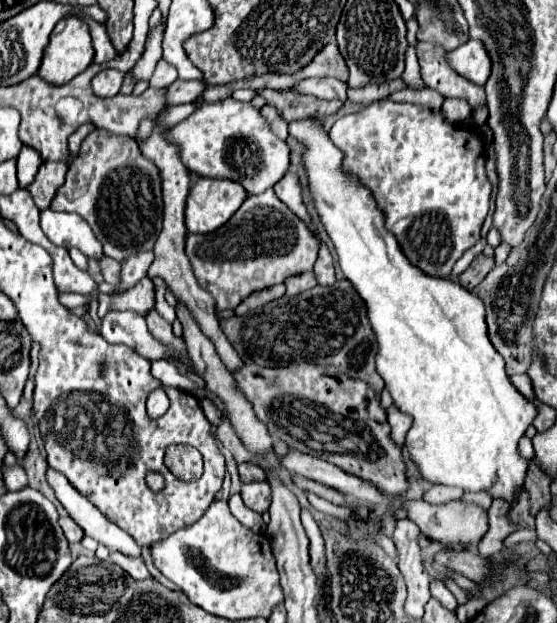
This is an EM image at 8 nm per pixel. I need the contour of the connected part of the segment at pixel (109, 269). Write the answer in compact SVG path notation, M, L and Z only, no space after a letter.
M104 256L100 260L100 268L102 274L104 275L105 282L112 285L119 284L121 265L118 261L108 256Z

